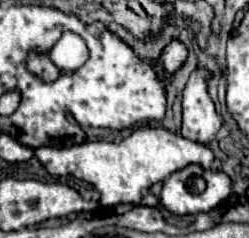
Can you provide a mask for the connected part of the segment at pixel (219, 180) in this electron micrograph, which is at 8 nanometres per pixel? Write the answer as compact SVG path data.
M188 165L180 171L174 171L162 187L160 193L160 203L178 215L196 215L196 213L206 213L210 209L214 209L216 205L220 205L222 201L226 201L232 193L232 183L230 177L224 171L210 171L210 169L202 169L198 165Z

